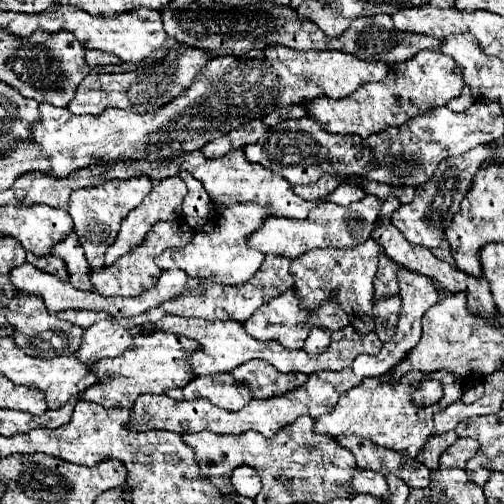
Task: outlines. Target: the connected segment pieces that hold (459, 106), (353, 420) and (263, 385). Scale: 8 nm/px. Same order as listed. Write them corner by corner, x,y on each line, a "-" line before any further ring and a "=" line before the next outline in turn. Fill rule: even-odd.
464,85
460,97
458,97
458,99
452,99
452,101
448,103
448,107
450,107
452,111
466,111
466,109
472,105
472,101
474,101
474,99
472,99
472,95
470,95
470,87
=
386,377
362,381
358,387
346,391
340,397
332,413
316,419
314,431
318,435
326,433
330,437
346,437
346,435
366,437
380,447
406,451
410,457
416,457
433,433
433,416
438,411
422,411
422,407
416,407
414,403
412,403
412,411
406,411
404,407
410,407
406,379
400,379
396,385
388,385
=
252,359
230,373
238,383
244,383
252,391
254,399
272,399
276,395
284,395
284,391
292,391
308,379
304,373
276,371
276,367
264,363
262,359

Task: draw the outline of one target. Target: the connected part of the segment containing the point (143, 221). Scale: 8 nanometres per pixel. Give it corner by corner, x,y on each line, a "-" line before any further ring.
178,175
166,177
166,179
162,179
158,185
154,185
152,191
150,191
150,195
144,199
144,203
140,203
140,207
136,207
136,211
132,211
132,213
124,219
124,223
122,223
122,227
120,227
120,231
118,231
116,241
114,241
114,243
108,247
108,251
106,251
106,265
112,265
118,257
130,253
136,245
140,245
142,239
144,239
144,235
148,233
148,229
150,229
156,221
172,221
172,219
178,219
178,217
182,215
182,207
180,207
180,205
182,205
184,195
186,195
186,185
184,185
184,181
182,181

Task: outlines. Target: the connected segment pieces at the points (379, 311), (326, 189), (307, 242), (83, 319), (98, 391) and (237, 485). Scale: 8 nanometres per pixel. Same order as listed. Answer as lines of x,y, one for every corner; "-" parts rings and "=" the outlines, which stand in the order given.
390,297
384,301
374,303
374,321
376,321
376,333
386,343
394,335
394,327
400,315
400,297
=
322,177
322,179
318,179
316,183
310,183
310,185
294,185
292,189
294,189
300,197
314,201
314,199
318,199
318,197
326,197
326,195
328,195
330,191
334,191
334,187
338,187
338,185
340,185
338,179
334,179
334,177
=
366,195
362,201
356,201
348,207
336,203
322,203
310,211
306,219
288,219
288,217
270,217
260,225
260,231
248,235
246,245
262,253
276,253
288,259
296,259
316,247
356,247
364,243
372,231
374,221
380,215
382,201
=
70,309
70,311
60,313
58,317
70,321
70,323
82,327
82,329
86,329
86,327
90,327
92,323
96,323
98,319
102,319
102,313
96,313
96,311
72,311
72,309
=
156,331
148,335
138,335
134,339
134,347
124,351
124,355
104,358
100,363
92,365
92,373
98,375
98,383
88,387
82,397
86,395
86,401
100,403
102,407
130,409
136,397
142,393
164,393
172,387
184,387
194,377
194,371
188,363
188,351
194,351
196,347
196,341
174,333
=
236,467
236,471
230,475
232,487
236,489
238,495
254,499
260,493
260,475
252,467

